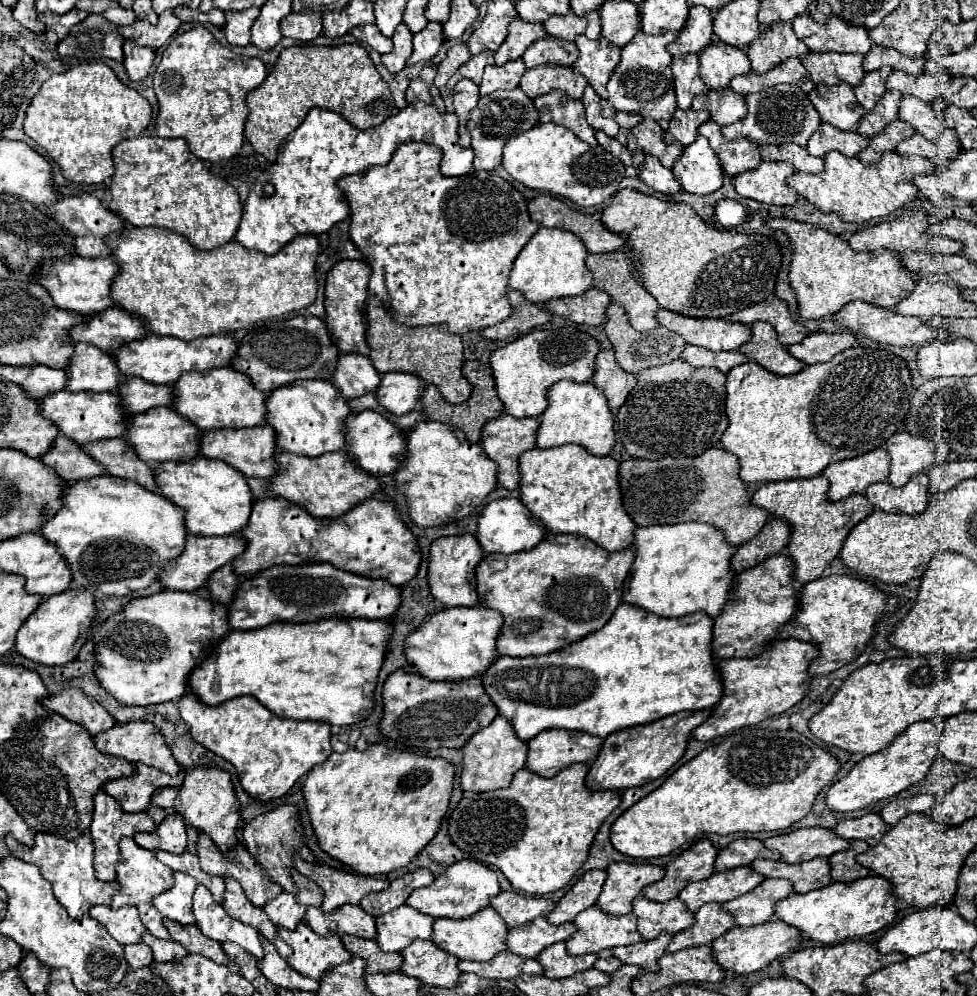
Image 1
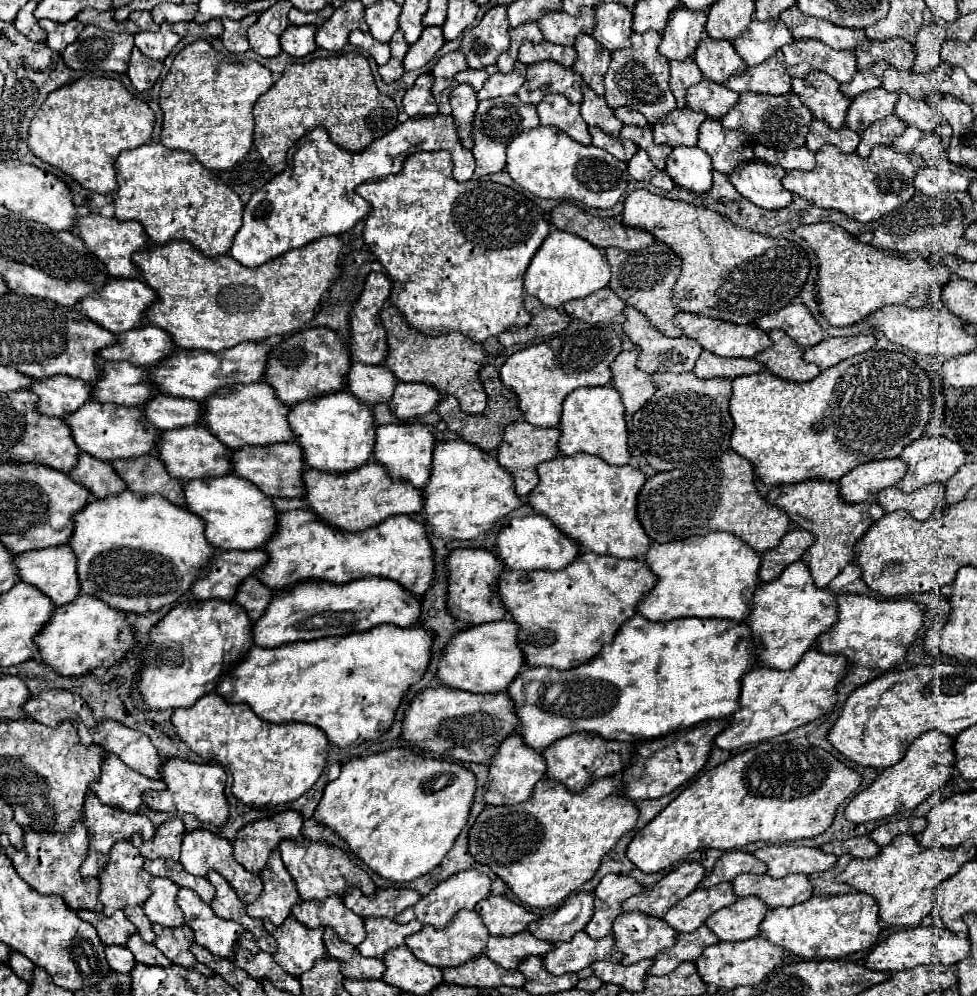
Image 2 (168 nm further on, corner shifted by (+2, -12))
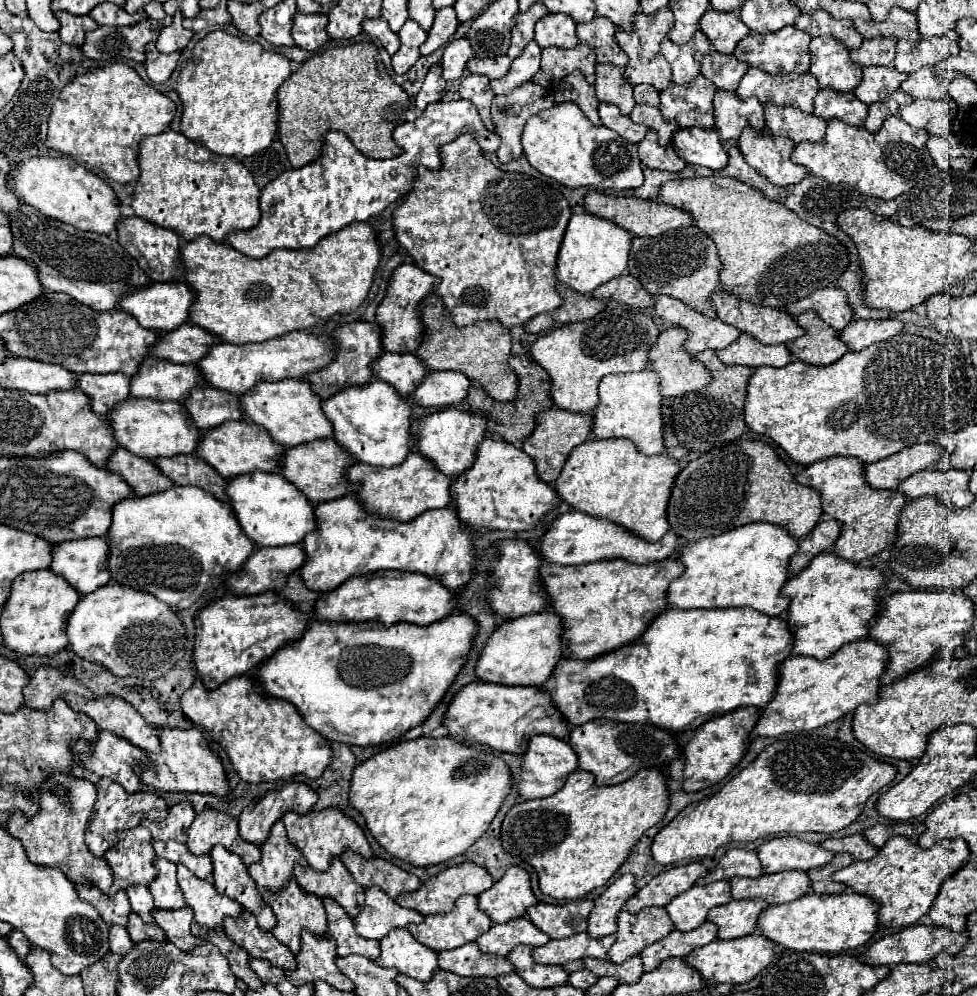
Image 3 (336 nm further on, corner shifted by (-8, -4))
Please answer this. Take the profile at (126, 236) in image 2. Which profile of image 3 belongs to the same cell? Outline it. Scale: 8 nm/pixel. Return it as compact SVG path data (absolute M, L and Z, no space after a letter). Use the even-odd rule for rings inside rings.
M133 216L133 218L123 218L119 224L117 224L117 242L139 262L141 270L147 274L147 278L153 278L155 282L157 280L177 280L181 278L181 264L177 264L179 260L179 236L173 232L173 230L167 230L167 228L161 228L161 226L155 226L153 222L147 222L139 216Z

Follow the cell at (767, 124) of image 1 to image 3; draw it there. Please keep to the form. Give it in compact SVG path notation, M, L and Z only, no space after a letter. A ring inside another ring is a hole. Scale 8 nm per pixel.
M747 70L741 78L735 94L741 100L751 96L759 98L763 106L795 106L805 114L813 114L813 98L817 96L819 86L811 74L789 74L787 78L763 74L761 70Z

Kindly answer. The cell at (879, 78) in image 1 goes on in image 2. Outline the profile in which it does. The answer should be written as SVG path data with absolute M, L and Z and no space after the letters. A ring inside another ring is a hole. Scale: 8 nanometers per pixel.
M877 60L877 62L873 62L873 66L867 66L865 70L857 70L851 82L841 84L841 92L847 94L849 98L855 98L857 94L861 94L865 90L881 86L881 78L883 78L885 68L887 68L887 62Z

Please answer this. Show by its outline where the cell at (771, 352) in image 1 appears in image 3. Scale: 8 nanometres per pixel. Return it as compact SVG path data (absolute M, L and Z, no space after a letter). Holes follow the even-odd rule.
M803 312L797 316L797 324L805 330L805 334L787 344L787 350L795 360L811 366L827 366L837 362L847 352L847 346L839 342L837 332L825 322L819 322L815 314Z

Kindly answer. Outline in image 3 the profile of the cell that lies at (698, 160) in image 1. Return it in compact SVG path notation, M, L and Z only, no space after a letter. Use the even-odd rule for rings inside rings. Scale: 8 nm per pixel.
M679 130L673 136L673 148L677 148L677 156L687 164L705 166L711 170L721 170L727 166L727 152L723 150L715 130Z

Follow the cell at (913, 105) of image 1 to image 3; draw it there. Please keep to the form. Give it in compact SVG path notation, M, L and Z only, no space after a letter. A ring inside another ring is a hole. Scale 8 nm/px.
M925 66L923 70L917 70L915 74L909 74L907 80L901 86L903 92L907 92L913 98L929 98L929 100L943 100L947 96L945 86L937 80L933 66Z

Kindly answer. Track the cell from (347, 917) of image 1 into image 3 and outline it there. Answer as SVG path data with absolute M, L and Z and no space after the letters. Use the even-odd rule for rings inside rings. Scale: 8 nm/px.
M337 858L331 862L331 870L323 874L315 874L311 868L295 870L295 878L305 894L313 894L319 898L333 898L351 918L357 918L365 906L365 896L361 886L351 878L349 870Z

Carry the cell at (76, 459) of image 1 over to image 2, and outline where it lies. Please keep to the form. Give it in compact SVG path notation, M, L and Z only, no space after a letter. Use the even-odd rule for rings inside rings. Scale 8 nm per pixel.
M81 454L79 456L79 464L75 466L75 470L69 472L69 476L83 484L85 488L89 488L89 492L95 498L107 498L107 496L117 496L123 490L127 490L125 482L119 482L119 474L113 470L111 462L103 462L97 460L89 454Z

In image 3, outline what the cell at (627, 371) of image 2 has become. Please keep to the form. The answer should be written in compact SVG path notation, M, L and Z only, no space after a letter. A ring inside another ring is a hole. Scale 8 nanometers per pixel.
M671 328L671 330L661 332L659 338L655 340L655 344L649 350L647 370L653 370L659 376L661 396L665 396L665 398L679 396L679 394L685 394L685 392L691 392L691 390L699 390L699 388L703 388L711 380L709 372L699 362L695 362L693 356L689 356L683 350L683 340L685 340L685 330Z

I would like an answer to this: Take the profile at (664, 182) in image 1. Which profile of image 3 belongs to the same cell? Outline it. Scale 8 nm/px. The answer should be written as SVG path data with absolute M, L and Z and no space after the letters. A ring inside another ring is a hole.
M649 130L647 136L637 146L639 146L639 158L647 168L657 168L667 172L681 172L685 168L685 162L675 154L671 146L669 148L659 146L655 130Z

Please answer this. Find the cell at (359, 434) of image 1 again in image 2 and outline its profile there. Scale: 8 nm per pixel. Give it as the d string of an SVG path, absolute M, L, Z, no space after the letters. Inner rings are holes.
M387 424L387 426L379 426L377 428L377 444L375 444L375 460L381 462L395 480L405 478L405 480L413 482L413 486L425 488L425 484L429 480L435 444L437 444L435 428L429 424Z

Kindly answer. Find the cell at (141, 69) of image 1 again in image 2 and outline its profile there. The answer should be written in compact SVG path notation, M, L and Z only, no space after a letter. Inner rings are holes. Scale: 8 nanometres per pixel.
M137 48L131 52L131 62L129 62L129 70L127 76L131 78L133 86L139 92L147 92L153 88L153 84L157 82L159 74L163 70L163 62L145 58Z

